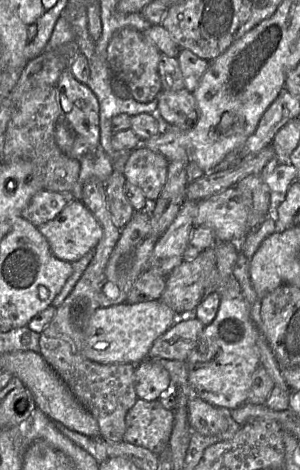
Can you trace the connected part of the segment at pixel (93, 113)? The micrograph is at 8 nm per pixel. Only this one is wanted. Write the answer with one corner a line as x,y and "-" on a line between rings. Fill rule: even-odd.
67,67
56,85
62,120
82,136
90,152
100,149
99,102
87,84
79,82

